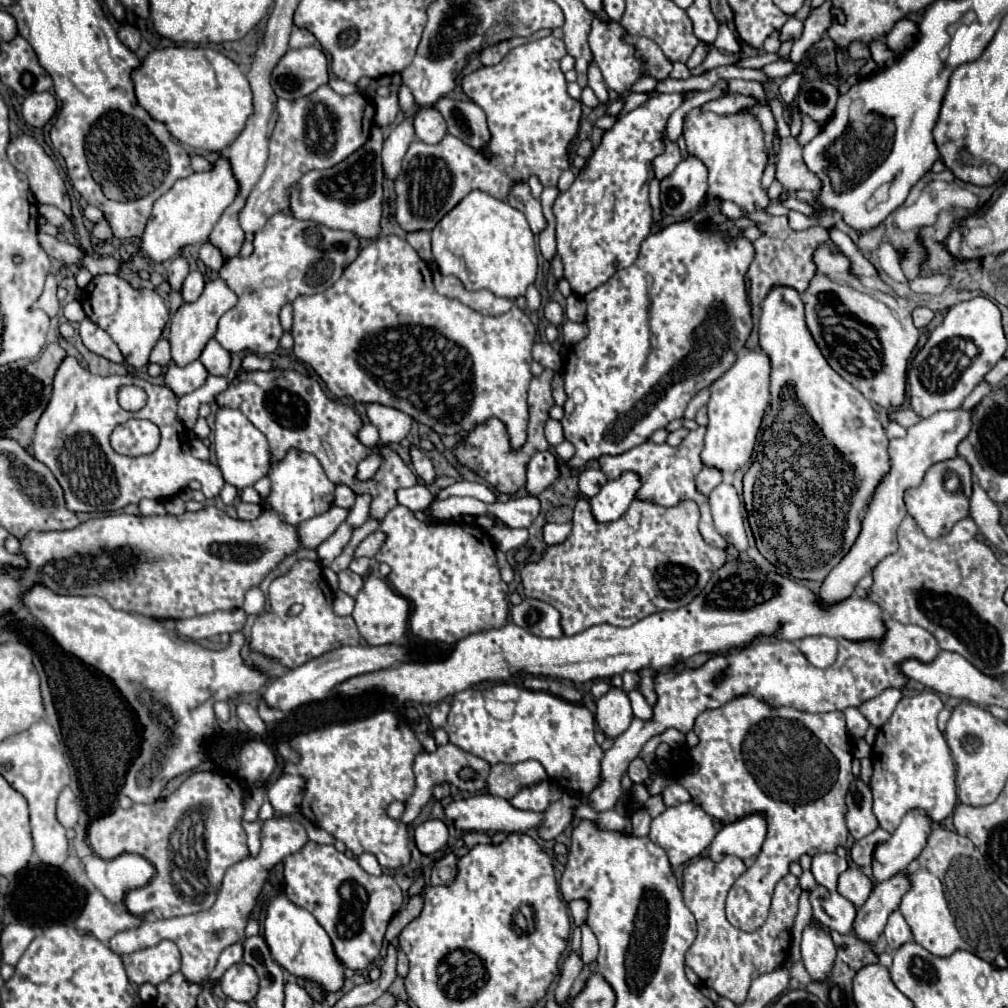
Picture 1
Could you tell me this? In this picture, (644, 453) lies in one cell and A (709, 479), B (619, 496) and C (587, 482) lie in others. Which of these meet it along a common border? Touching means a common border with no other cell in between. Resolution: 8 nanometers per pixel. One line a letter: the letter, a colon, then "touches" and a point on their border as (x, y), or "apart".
A: touches (696, 483)
B: touches (632, 472)
C: touches (602, 472)

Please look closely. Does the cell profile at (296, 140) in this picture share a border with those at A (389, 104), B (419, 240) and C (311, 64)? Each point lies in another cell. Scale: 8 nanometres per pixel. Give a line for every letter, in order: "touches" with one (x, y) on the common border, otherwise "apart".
A: touches (375, 112)
B: apart
C: touches (302, 96)

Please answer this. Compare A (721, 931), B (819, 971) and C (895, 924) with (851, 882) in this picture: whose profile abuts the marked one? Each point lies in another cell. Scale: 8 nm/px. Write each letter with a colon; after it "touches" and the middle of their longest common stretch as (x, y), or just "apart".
A: apart
B: apart
C: apart

